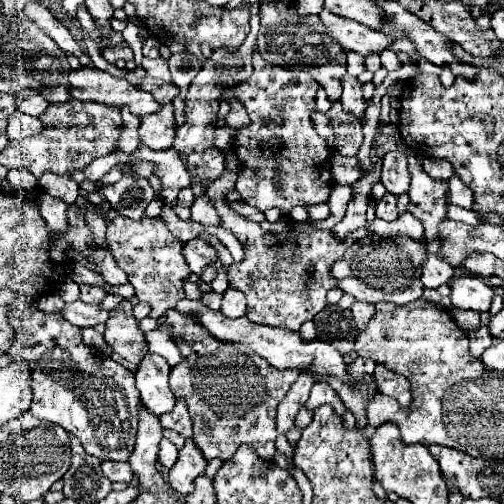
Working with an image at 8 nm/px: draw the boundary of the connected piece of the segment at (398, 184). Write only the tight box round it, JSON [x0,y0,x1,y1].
[381,150,409,196]

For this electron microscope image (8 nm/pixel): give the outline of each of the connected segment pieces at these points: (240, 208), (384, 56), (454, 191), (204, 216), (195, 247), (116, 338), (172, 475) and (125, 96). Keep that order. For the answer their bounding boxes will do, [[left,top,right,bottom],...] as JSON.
[[229,200,265,222],[379,50,400,71],[447,176,473,210],[191,194,221,226],[183,240,219,274],[105,302,147,364],[169,438,207,494],[69,68,159,116]]

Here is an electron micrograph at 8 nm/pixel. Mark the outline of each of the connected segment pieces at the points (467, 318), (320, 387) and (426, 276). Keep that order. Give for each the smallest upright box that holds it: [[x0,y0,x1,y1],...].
[[451,308,481,332],[305,382,345,414],[421,254,455,288]]

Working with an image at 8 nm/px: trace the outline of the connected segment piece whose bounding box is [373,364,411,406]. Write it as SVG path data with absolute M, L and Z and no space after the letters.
M377 364L373 378L375 378L377 388L379 388L381 394L397 398L401 402L401 406L409 406L411 404L411 386L409 386L409 380L405 376L395 374L395 372L387 370L385 366Z

